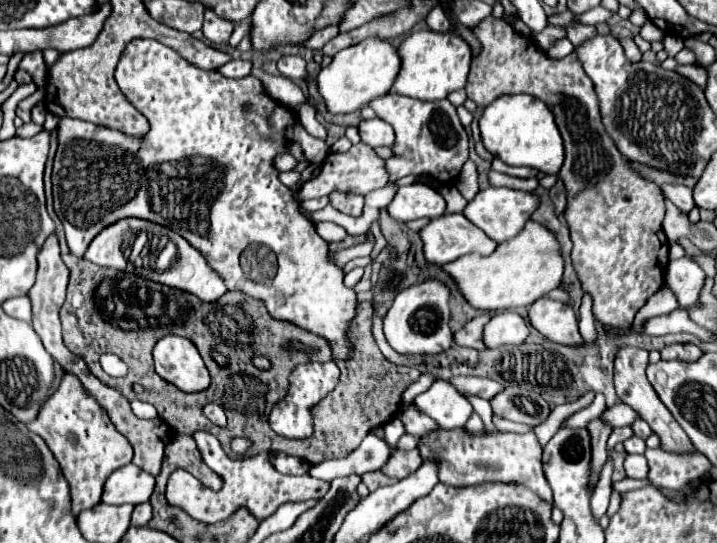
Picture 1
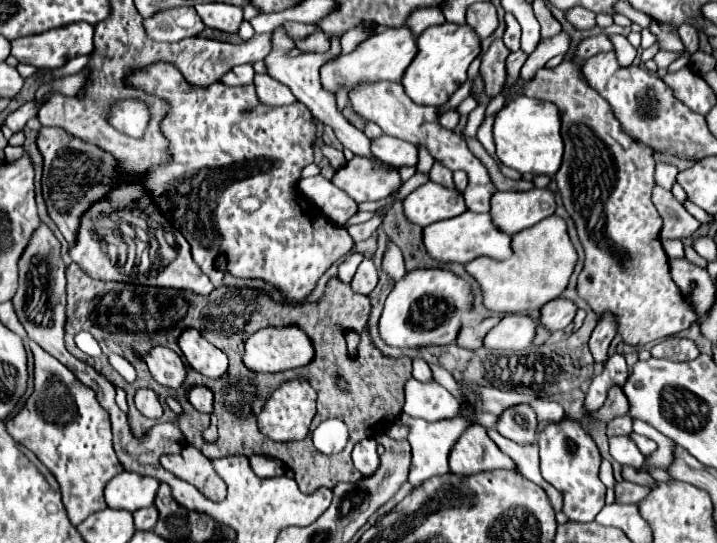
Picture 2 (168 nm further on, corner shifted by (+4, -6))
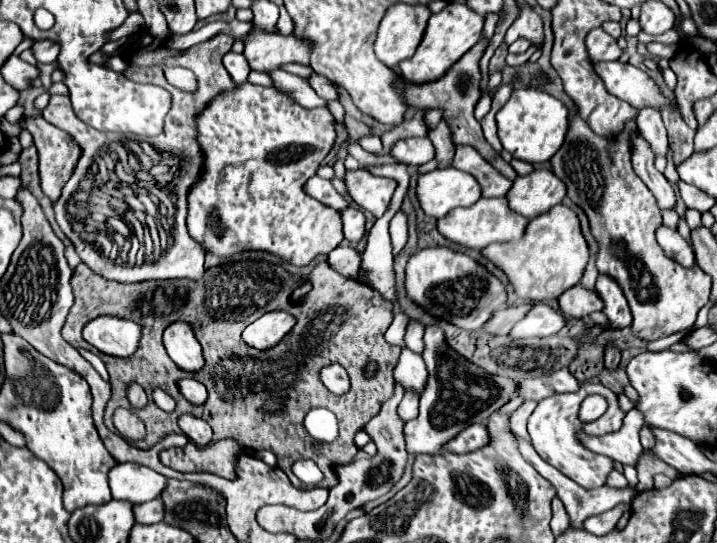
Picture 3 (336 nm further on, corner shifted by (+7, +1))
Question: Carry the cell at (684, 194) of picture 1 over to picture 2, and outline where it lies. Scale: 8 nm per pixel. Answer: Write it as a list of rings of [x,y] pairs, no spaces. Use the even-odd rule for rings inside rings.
[[[658,163],[656,165],[656,183],[662,187],[662,189],[668,189],[672,191],[672,185],[676,183],[676,167],[672,165],[666,165],[666,163]]]

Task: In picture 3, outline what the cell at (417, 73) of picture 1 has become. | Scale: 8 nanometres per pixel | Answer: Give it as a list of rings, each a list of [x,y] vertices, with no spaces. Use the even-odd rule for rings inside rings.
[[[449,2],[441,12],[433,14],[429,18],[425,36],[417,48],[417,52],[403,60],[399,64],[401,74],[405,76],[405,80],[411,80],[415,84],[423,84],[423,82],[431,82],[441,78],[467,50],[471,50],[483,32],[483,16],[473,12],[467,4],[463,2]]]

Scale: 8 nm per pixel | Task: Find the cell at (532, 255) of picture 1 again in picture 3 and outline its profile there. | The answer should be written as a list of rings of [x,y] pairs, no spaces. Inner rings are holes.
[[[557,204],[551,212],[531,220],[521,240],[489,244],[483,248],[483,256],[509,276],[519,298],[539,302],[559,298],[565,290],[579,284],[589,260],[589,246],[583,238],[577,214],[565,204]]]

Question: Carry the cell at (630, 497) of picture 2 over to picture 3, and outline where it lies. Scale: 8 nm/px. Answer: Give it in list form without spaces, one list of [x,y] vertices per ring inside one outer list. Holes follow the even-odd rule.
[[[645,450],[645,452],[641,454],[641,460],[639,460],[639,464],[637,464],[637,472],[639,472],[637,492],[643,492],[643,490],[651,488],[651,486],[653,486],[653,476],[655,476],[657,472],[669,476],[671,480],[675,480],[675,478],[679,476],[679,472],[677,472],[673,466],[669,466],[667,462],[663,462],[661,458],[657,458],[651,450]]]

